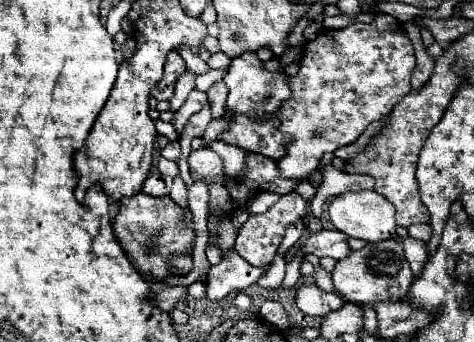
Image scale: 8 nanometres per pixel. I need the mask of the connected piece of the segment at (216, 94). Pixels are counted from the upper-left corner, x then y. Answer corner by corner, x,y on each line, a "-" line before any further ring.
216,82
206,94
208,94
210,108
212,108
212,116
214,116
214,118
222,118
224,106
226,106
226,96
228,96
226,84
224,84
224,82

